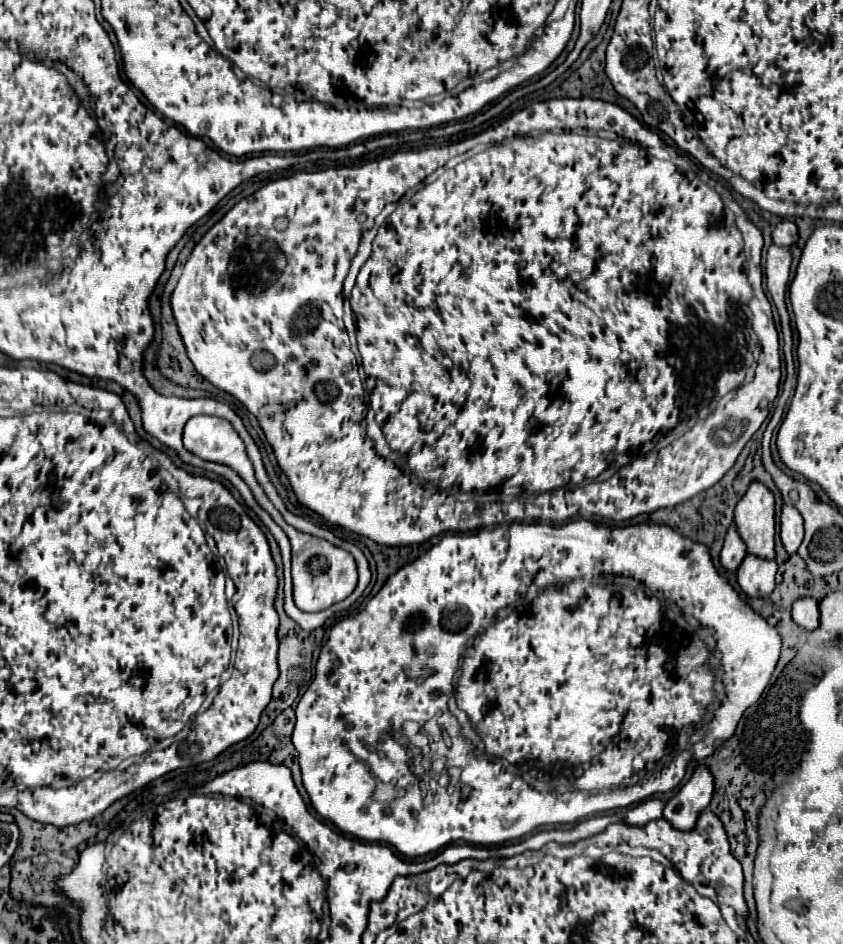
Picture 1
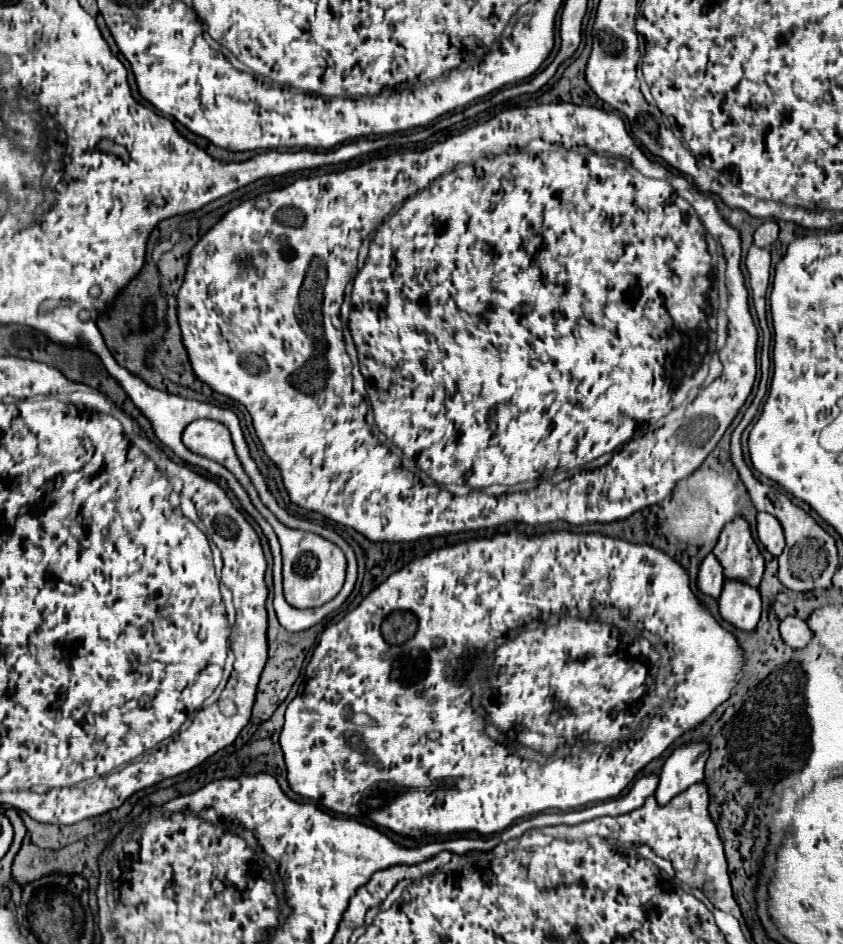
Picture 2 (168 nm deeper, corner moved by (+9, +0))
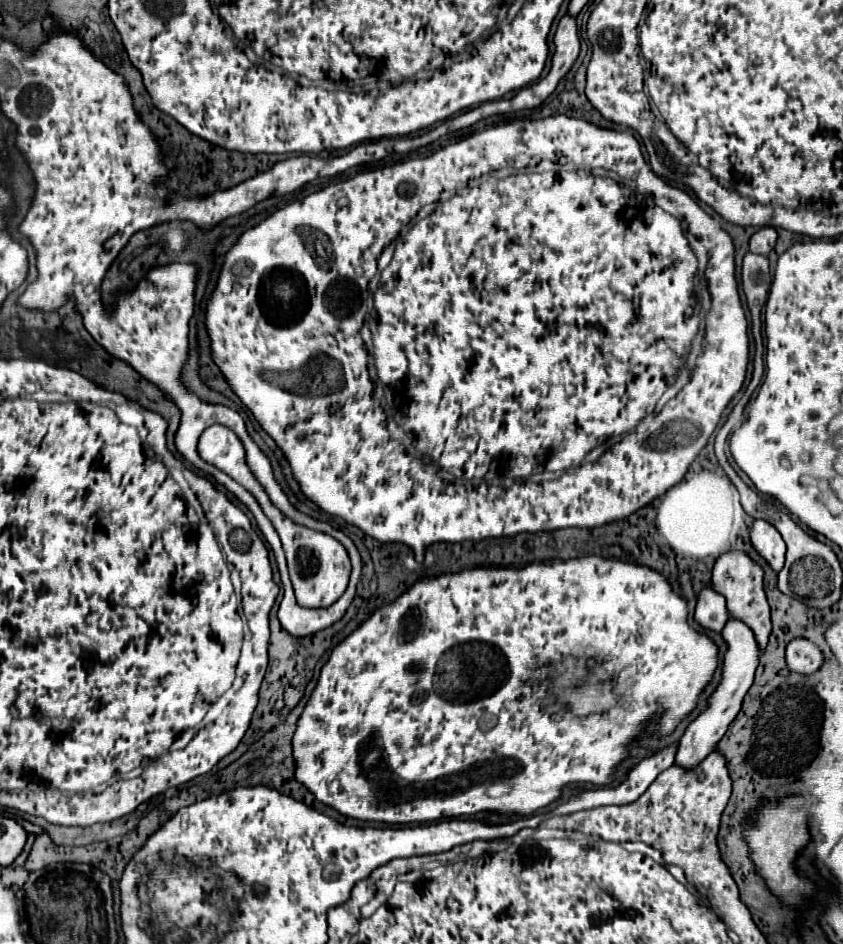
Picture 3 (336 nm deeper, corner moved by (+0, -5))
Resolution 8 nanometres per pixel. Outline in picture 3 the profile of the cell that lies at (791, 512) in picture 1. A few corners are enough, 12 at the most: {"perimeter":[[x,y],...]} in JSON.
{"perimeter":[[755,521],[753,547],[775,571],[783,569],[785,541],[767,521]]}

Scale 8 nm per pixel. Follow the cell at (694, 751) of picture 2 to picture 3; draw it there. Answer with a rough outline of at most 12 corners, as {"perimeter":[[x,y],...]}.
{"perimeter":[[729,617],[723,679],[687,727],[675,765],[695,769],[717,749],[759,665],[755,635]]}

